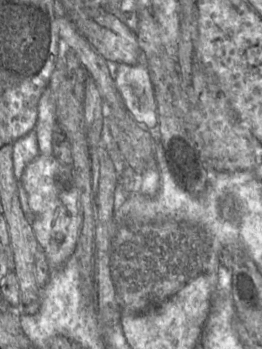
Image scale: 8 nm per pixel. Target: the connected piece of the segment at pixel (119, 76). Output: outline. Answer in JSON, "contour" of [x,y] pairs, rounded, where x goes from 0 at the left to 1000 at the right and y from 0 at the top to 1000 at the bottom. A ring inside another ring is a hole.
{"contour":[[[553,183],[431,186],[435,235],[481,318],[538,361],[603,355],[588,255]]]}

